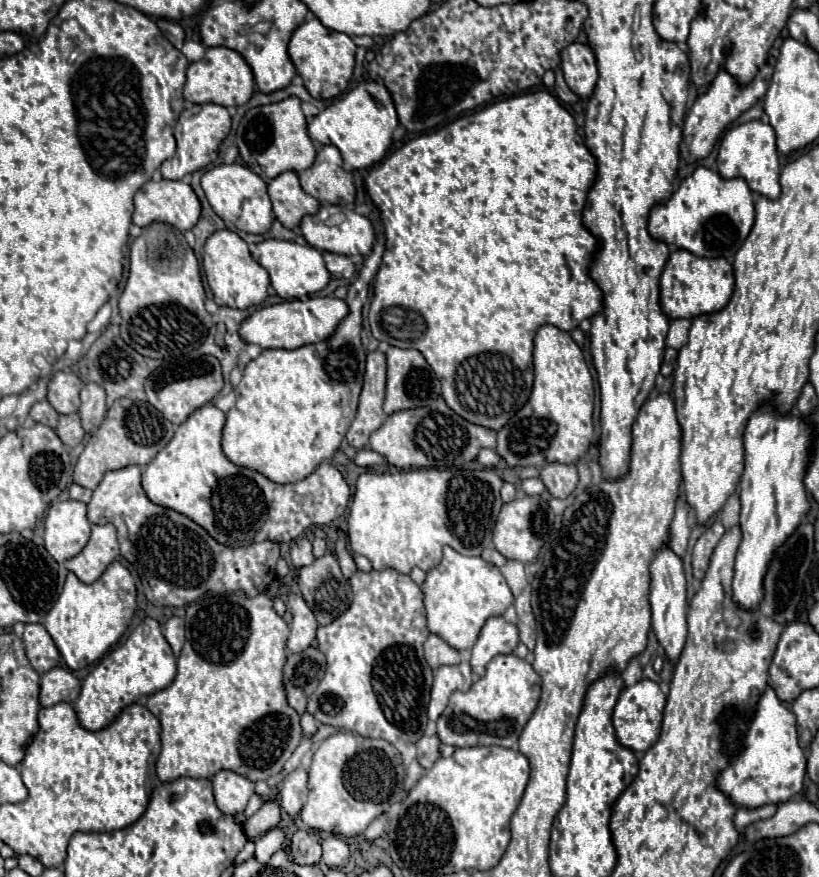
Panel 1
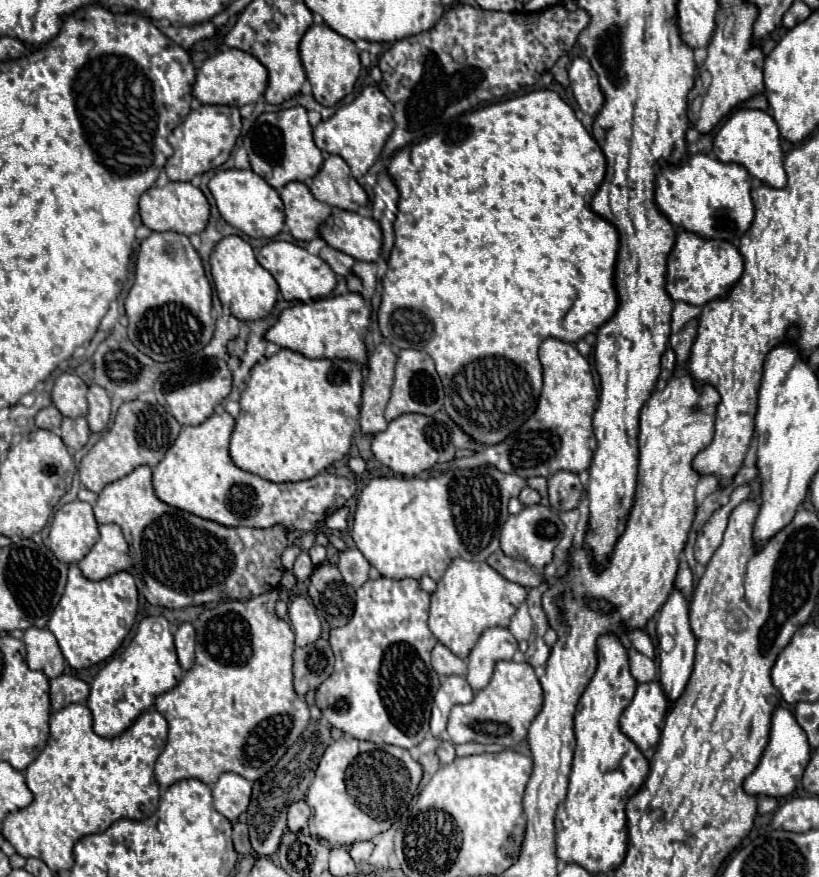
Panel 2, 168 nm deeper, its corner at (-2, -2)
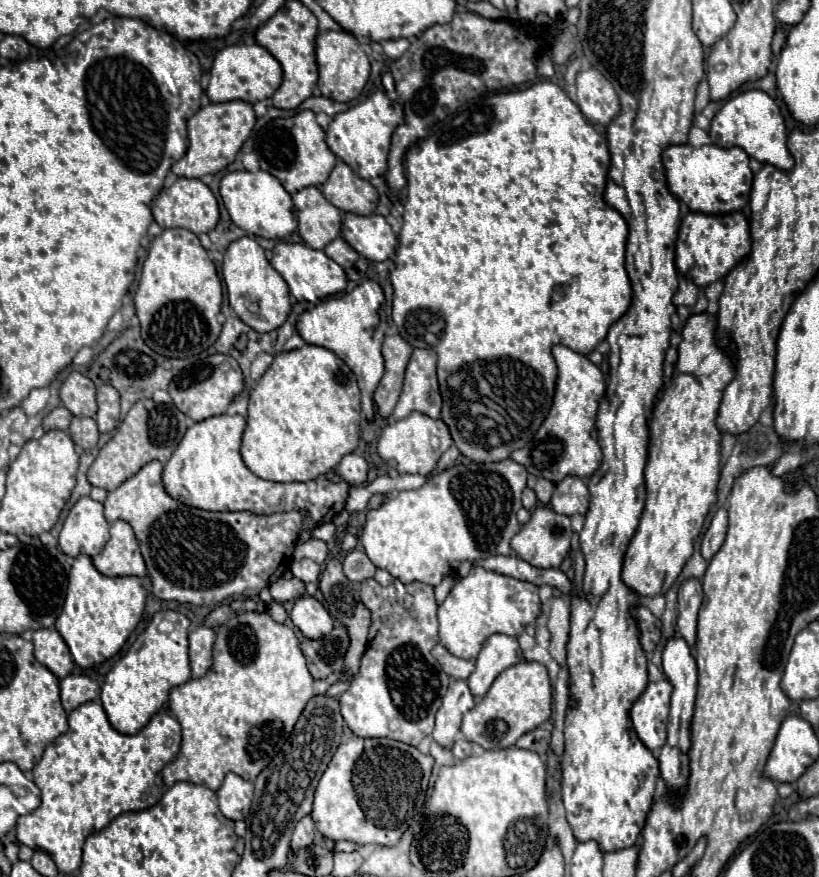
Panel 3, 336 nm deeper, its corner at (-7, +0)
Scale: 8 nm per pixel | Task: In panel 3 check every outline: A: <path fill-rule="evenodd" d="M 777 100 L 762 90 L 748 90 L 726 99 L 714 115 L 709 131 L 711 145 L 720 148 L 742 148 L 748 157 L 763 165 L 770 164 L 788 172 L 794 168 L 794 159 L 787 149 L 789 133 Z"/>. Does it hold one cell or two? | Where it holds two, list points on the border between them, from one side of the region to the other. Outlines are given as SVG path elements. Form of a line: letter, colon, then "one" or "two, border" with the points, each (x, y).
A: one

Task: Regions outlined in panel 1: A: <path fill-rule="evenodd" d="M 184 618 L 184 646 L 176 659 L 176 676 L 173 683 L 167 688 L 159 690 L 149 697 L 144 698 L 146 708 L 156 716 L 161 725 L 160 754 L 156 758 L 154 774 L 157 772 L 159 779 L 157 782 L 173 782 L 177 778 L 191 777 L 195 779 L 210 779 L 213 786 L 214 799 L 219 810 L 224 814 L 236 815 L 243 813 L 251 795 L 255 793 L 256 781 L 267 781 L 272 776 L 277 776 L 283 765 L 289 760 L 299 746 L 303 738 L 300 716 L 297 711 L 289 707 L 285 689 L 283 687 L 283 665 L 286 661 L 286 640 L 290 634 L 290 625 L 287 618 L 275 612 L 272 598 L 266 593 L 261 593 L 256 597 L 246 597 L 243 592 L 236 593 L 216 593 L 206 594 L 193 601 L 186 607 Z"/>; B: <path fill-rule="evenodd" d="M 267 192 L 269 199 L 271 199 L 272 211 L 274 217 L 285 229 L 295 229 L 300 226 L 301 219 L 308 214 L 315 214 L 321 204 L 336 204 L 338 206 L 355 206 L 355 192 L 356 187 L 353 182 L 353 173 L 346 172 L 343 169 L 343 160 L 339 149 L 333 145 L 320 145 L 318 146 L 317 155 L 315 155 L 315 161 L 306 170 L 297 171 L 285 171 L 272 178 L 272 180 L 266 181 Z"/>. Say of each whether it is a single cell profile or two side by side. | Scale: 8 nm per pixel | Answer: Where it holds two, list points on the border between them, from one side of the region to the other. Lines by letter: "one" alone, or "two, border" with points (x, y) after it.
A: two, border (209, 778), (221, 769), (230, 769), (244, 775), (254, 783)
B: two, border (296, 173), (300, 186), (321, 203)

